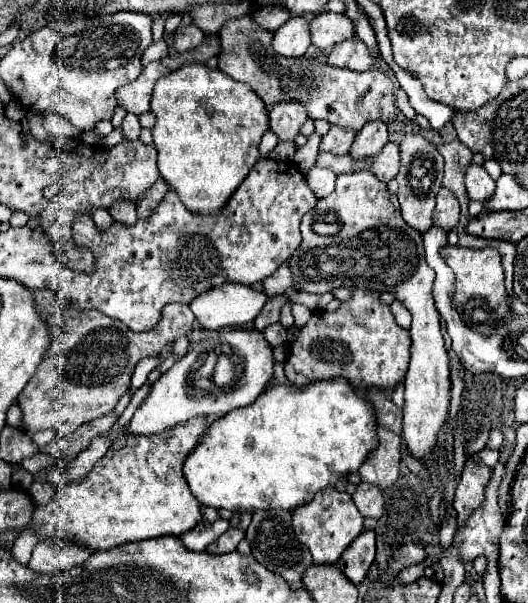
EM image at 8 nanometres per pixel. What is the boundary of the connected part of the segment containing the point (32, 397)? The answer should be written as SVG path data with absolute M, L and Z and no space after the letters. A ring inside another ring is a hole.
M35 289L33 301L35 307L43 313L47 327L51 329L53 347L39 363L35 377L29 379L29 383L17 397L17 403L21 407L21 431L25 431L27 435L33 435L43 429L53 429L59 437L63 437L73 433L83 423L111 413L121 395L131 385L131 373L135 363L143 357L157 355L163 345L175 341L175 337L189 335L195 323L195 315L191 313L189 305L183 303L167 303L155 329L135 333L127 325L107 317L97 309L71 309L63 301L63 297L51 293L51 289ZM57 345L61 345L63 349L69 349L69 345L73 345L71 351L77 353L77 359L71 369L73 375L69 375L69 369L65 373L65 355L63 349L59 349Z

